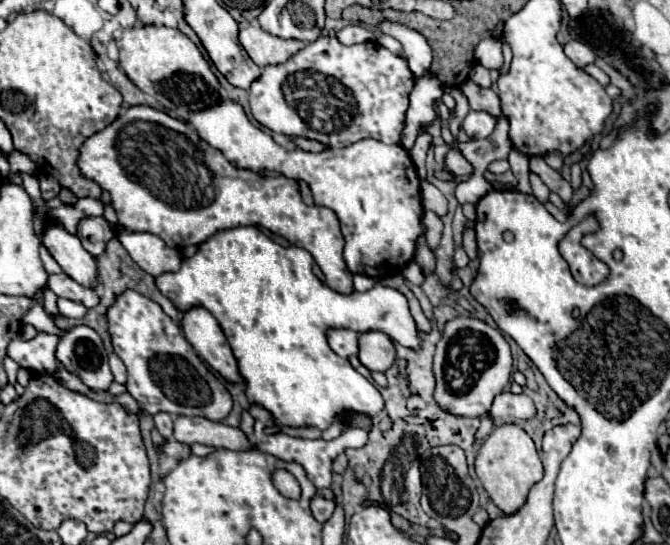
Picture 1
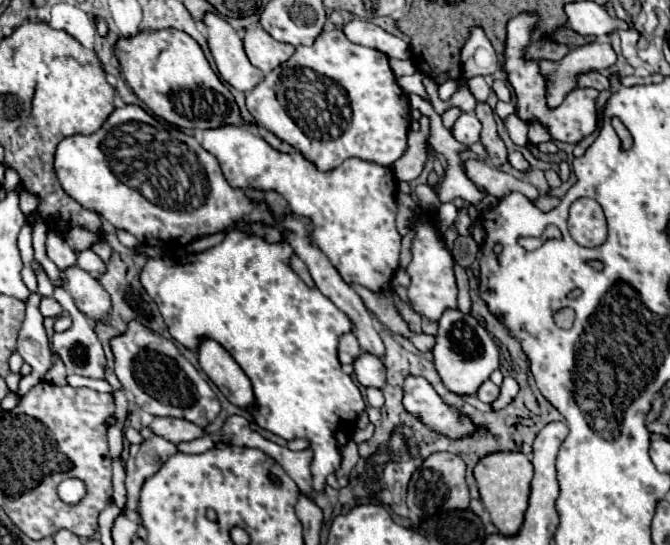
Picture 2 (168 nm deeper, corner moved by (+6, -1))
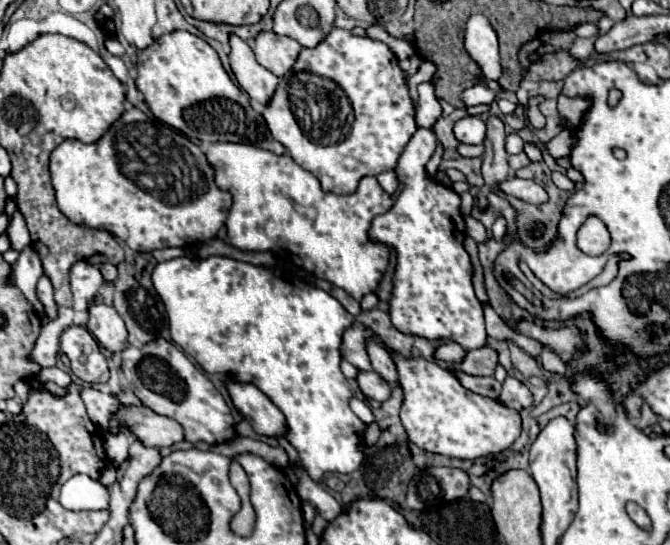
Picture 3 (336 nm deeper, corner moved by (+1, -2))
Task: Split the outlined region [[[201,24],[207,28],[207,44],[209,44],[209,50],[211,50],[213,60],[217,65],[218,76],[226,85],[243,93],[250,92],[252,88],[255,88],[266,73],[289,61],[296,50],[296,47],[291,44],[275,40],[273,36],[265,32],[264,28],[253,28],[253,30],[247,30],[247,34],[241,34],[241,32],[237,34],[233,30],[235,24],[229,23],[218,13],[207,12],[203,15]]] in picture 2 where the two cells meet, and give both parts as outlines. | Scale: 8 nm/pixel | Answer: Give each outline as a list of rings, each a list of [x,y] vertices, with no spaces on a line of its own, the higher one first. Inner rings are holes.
[[[214,12],[203,15],[201,24],[207,28],[207,44],[220,79],[238,91],[250,92],[263,80],[265,73],[249,62],[241,32],[237,34],[233,30],[233,22],[229,23],[226,18]]]
[[[264,28],[247,30],[247,34],[242,34],[242,41],[249,62],[265,74],[289,61],[296,50],[291,44],[275,40]]]

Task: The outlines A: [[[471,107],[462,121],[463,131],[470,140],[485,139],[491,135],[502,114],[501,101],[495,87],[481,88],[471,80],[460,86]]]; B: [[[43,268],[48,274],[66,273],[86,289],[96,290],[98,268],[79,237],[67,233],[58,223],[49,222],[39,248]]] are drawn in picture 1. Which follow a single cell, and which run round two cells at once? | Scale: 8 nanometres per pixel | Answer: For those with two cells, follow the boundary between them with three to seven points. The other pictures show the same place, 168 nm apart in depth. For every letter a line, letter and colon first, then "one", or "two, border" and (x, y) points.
A: two, border (470, 109), (488, 112), (497, 118)
B: two, border (41, 243), (52, 257), (62, 271)

